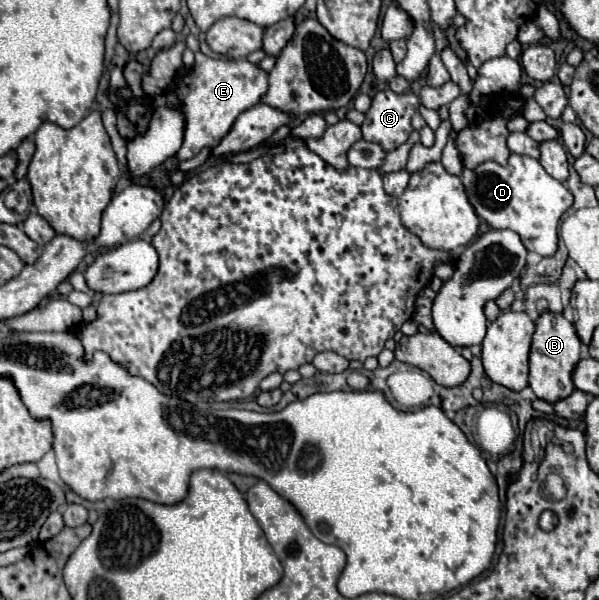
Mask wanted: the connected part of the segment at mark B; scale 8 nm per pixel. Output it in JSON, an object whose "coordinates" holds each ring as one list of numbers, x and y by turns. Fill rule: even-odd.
{"coordinates":[[546,310,538,316,530,350,530,378,528,378,528,384,538,398,546,402,556,402,564,396,570,396,570,392,574,390,570,374,576,362,580,360,580,346,582,342,576,334,574,324,568,322,562,312]]}

